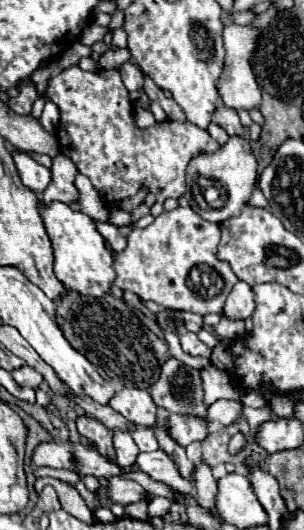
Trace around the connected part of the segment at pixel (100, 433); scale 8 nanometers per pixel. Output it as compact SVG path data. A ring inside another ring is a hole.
M79 417L77 419L79 433L89 439L89 443L109 461L115 461L115 447L113 447L113 431L107 429L101 421L95 417Z

